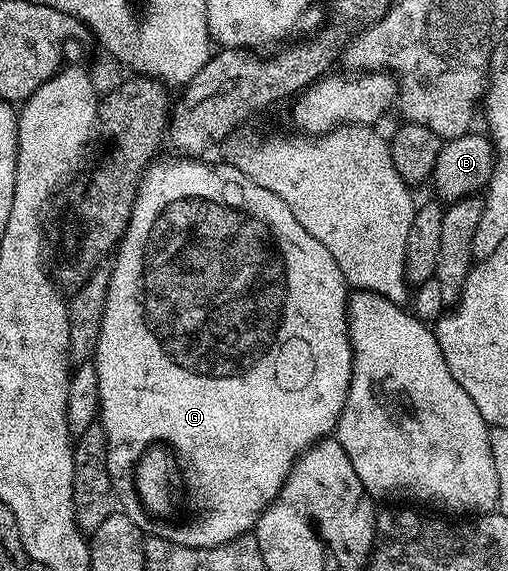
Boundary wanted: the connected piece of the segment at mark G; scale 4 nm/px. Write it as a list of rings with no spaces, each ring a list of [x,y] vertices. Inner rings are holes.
[[[199,157],[175,158],[179,159],[160,158],[144,170],[139,190],[135,192],[135,204],[131,210],[131,220],[127,223],[127,234],[114,252],[115,263],[110,264],[107,307],[101,317],[101,333],[93,360],[99,390],[98,422],[105,429],[107,468],[123,514],[135,523],[139,520],[140,503],[135,499],[135,467],[143,455],[139,452],[139,447],[146,447],[143,435],[163,435],[163,445],[173,448],[185,468],[185,491],[188,496],[191,494],[191,503],[199,510],[199,516],[188,523],[180,521],[175,531],[171,531],[171,527],[159,527],[159,531],[163,531],[163,539],[177,545],[216,547],[248,534],[261,512],[275,502],[296,459],[307,448],[328,438],[338,428],[339,414],[345,409],[353,373],[353,353],[347,328],[349,284],[341,269],[337,269],[337,261],[333,261],[329,249],[325,249],[317,237],[301,229],[301,221],[293,217],[289,205],[285,205],[277,193],[261,189],[261,185],[254,183],[244,171],[232,167],[226,161],[210,167],[209,164],[202,163],[204,160]]]

